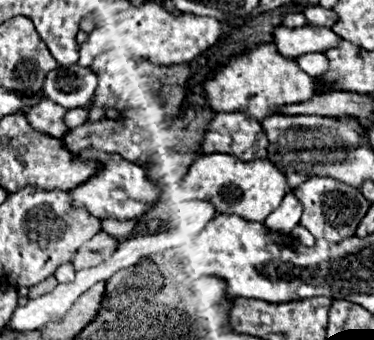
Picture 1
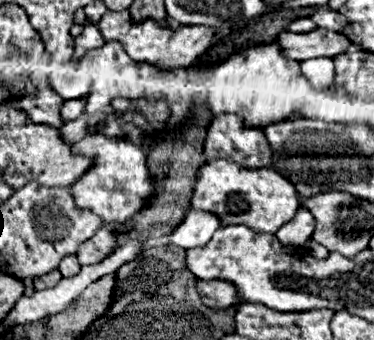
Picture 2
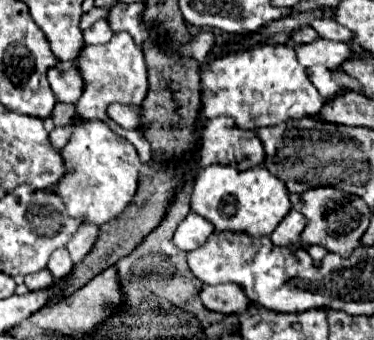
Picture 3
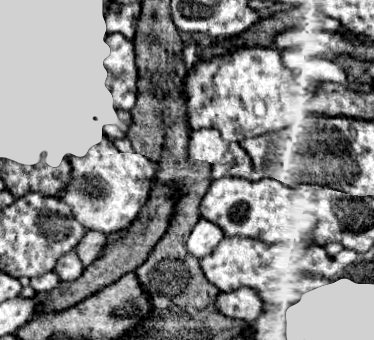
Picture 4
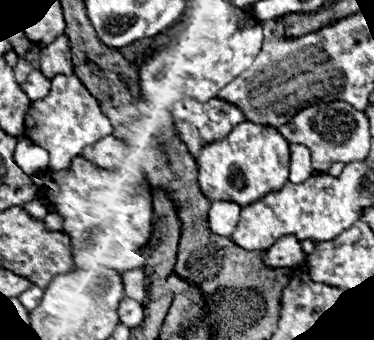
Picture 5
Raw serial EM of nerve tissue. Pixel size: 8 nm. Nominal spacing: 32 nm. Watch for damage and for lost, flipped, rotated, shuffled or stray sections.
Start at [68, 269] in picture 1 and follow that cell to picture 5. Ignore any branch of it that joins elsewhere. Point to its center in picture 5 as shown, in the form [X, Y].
[130, 312]

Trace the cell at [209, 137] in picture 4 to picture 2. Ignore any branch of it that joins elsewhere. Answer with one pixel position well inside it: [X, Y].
[228, 138]

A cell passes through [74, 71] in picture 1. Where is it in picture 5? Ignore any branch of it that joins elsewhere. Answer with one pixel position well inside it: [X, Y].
[28, 156]

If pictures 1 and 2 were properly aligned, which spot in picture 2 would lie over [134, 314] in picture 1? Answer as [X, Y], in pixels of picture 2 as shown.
[139, 308]

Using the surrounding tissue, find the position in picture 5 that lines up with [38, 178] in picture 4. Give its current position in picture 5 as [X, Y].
[49, 259]

